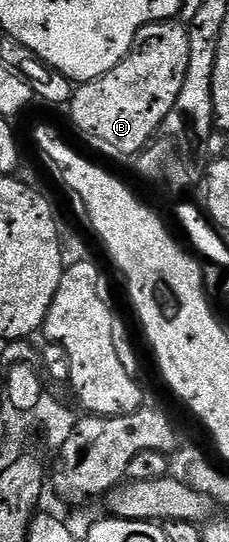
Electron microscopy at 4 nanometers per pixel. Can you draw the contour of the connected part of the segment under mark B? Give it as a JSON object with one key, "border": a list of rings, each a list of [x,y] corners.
{"border":[[[177,19],[159,20],[156,24],[144,26],[138,31],[138,39],[132,51],[112,70],[108,70],[108,74],[79,83],[75,87],[74,97],[68,105],[70,120],[75,130],[90,143],[91,153],[99,152],[114,160],[122,160],[125,156],[134,158],[155,139],[169,112],[176,106],[176,98],[183,89],[188,71],[189,30],[185,23],[178,23]]]}

